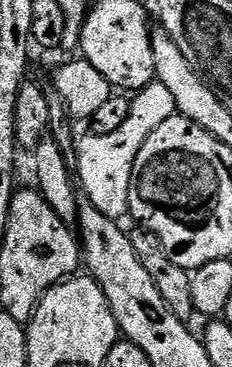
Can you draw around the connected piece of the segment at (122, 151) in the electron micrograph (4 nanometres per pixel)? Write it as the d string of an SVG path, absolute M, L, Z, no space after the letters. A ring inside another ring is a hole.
M154 80L135 95L134 126L136 122L136 134L128 134L129 132L119 134L89 133L88 138L81 137L79 139L75 165L80 166L78 178L82 183L82 194L94 204L94 208L98 208L98 212L102 212L107 218L117 220L123 219L128 214L130 180L134 172L134 160L138 156L142 144L146 144L150 132L154 132L154 128L158 128L158 124L170 120L175 113L174 96L161 82Z

